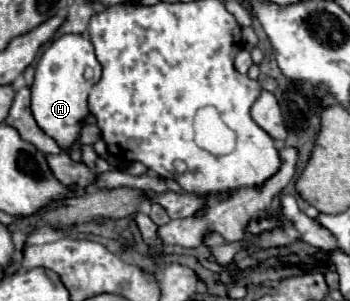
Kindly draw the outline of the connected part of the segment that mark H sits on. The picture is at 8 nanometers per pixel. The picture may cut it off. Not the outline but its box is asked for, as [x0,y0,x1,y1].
[31,35,101,149]

